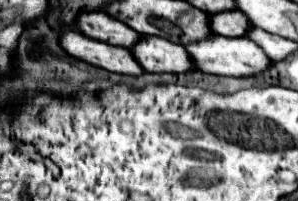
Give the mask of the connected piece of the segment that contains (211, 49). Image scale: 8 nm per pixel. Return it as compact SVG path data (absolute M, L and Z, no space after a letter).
M211 34L211 38L203 38L197 42L185 44L187 54L191 56L197 70L207 74L221 74L221 76L249 76L265 70L271 60L265 56L265 52L251 42L249 38L227 38L219 34Z

